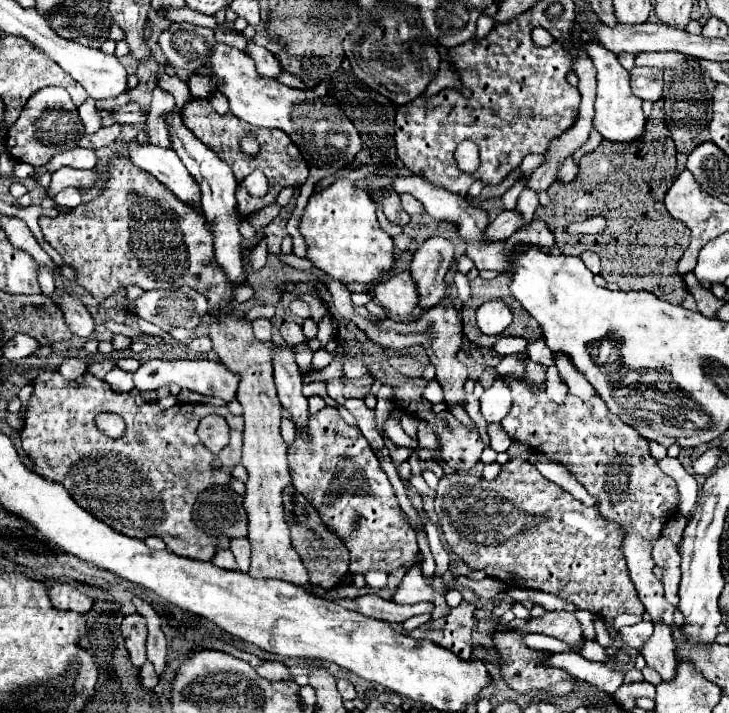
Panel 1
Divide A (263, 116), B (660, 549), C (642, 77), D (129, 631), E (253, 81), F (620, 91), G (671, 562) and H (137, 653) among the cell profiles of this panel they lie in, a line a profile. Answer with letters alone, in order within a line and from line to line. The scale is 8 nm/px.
A E
B G
C
D H
F

